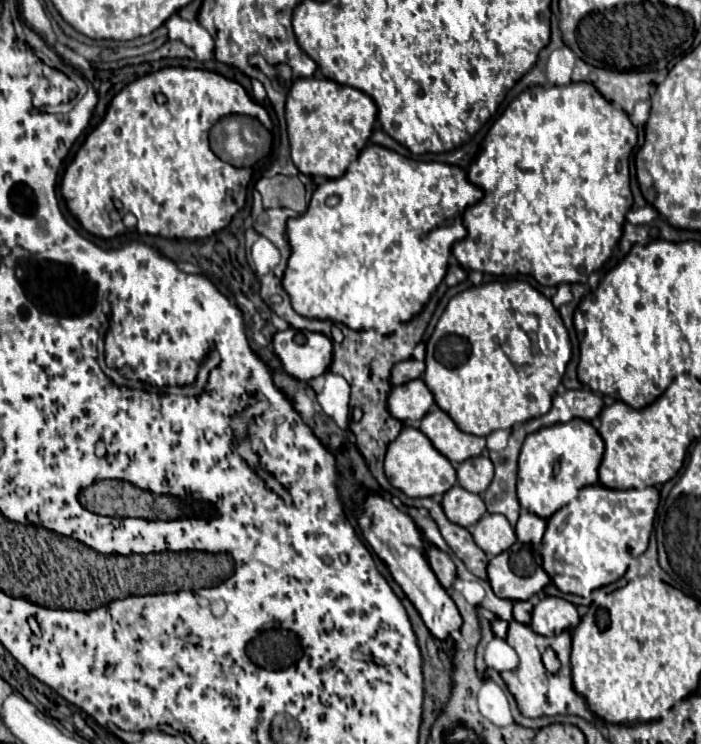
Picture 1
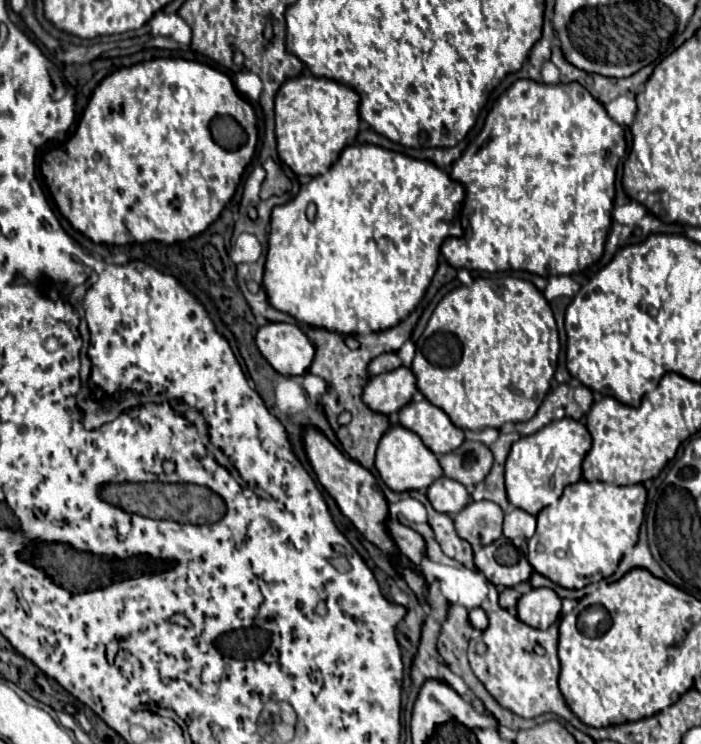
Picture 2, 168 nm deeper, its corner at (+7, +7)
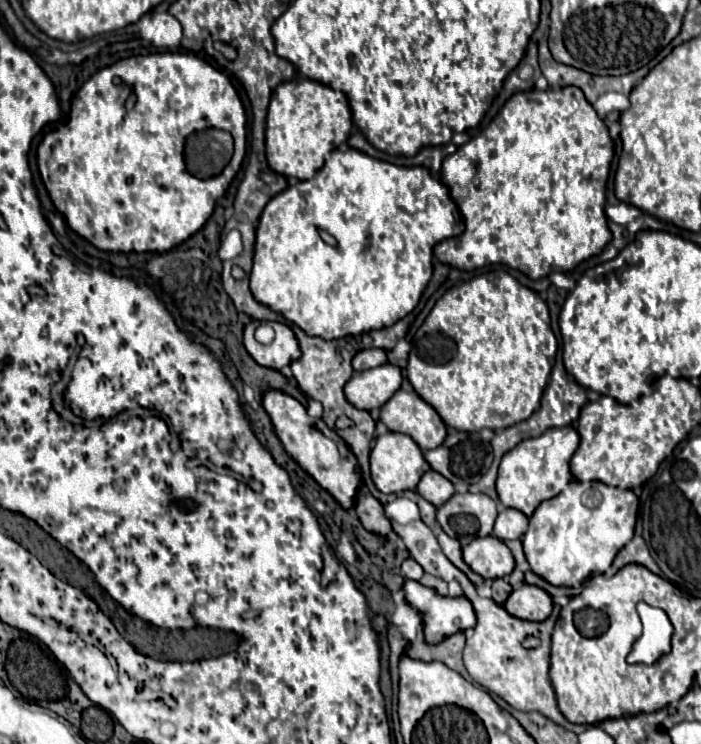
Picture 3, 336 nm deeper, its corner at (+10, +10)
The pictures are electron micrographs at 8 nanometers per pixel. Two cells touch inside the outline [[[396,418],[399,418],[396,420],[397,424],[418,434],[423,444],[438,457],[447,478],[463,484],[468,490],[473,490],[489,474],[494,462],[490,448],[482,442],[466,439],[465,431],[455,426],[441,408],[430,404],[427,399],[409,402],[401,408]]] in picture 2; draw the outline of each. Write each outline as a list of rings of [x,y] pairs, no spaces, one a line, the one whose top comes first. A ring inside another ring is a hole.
[[[427,399],[409,402],[396,418],[399,418],[397,424],[418,434],[437,457],[453,452],[466,440],[465,431],[455,426],[441,408],[430,404]]]
[[[466,439],[459,448],[438,457],[444,476],[473,490],[489,474],[494,462],[490,448]]]

